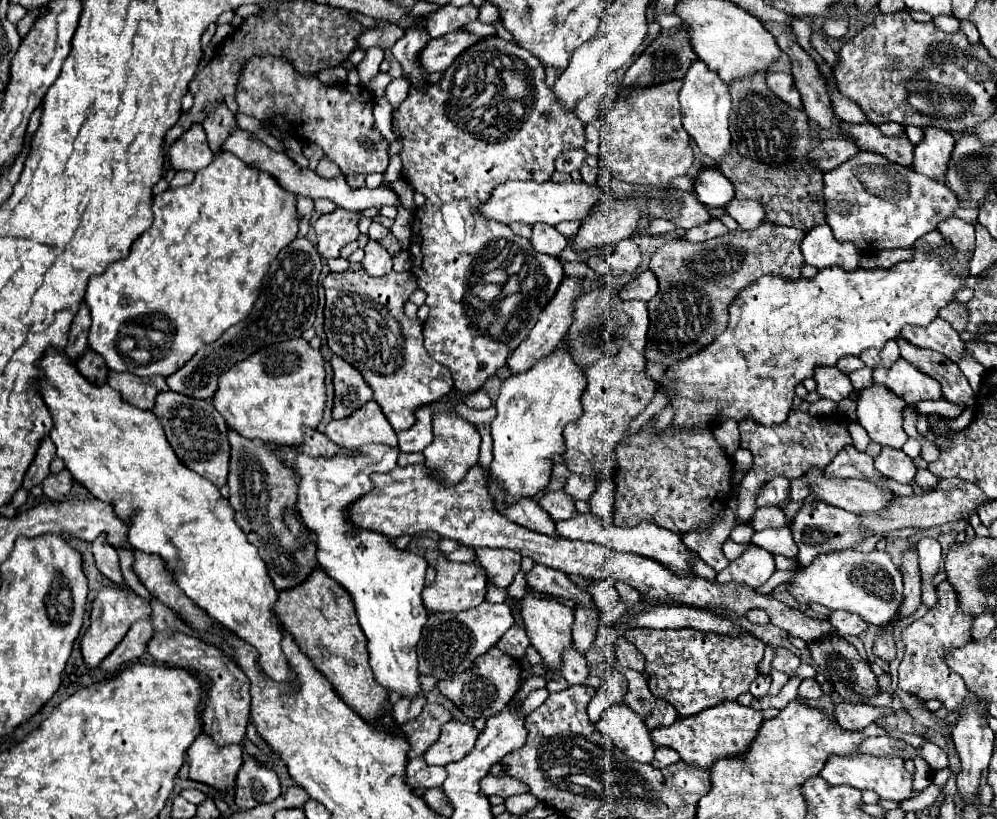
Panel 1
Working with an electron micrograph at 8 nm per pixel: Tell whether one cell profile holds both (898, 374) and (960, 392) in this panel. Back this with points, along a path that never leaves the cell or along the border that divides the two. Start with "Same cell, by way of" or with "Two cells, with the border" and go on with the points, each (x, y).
Two cells, with the border (901, 357), (940, 383), (942, 399)

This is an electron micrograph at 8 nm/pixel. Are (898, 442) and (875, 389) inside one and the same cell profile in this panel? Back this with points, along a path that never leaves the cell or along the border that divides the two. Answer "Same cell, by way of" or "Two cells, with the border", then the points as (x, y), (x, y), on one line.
Same cell, by way of (887, 419)

